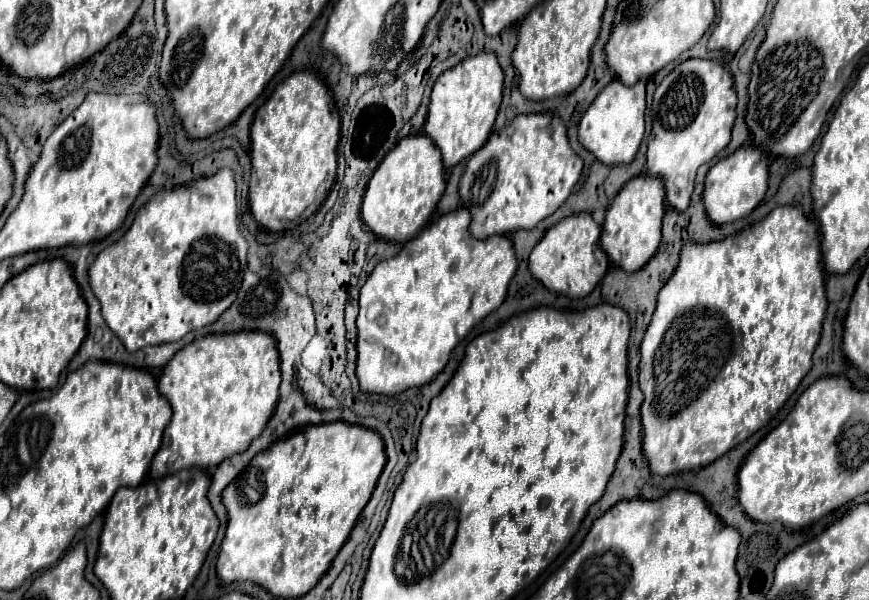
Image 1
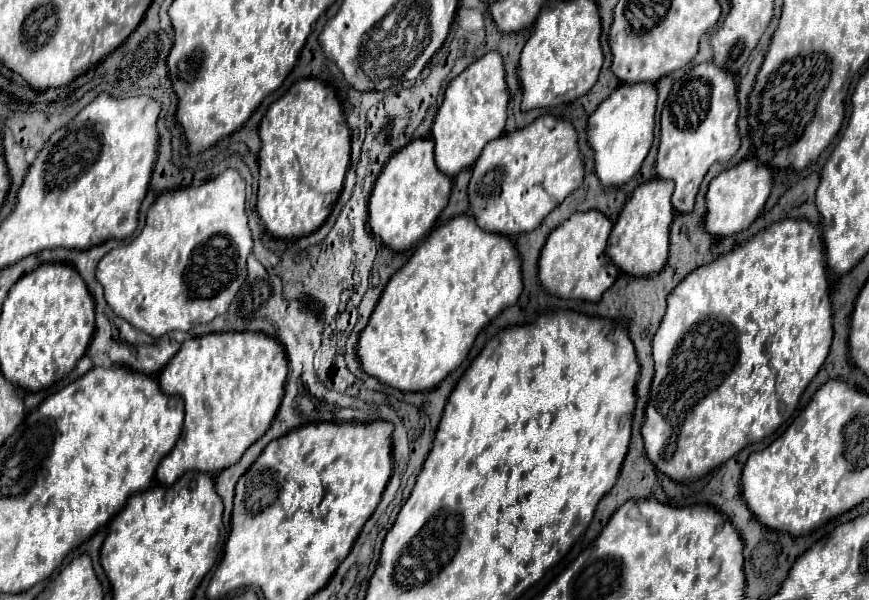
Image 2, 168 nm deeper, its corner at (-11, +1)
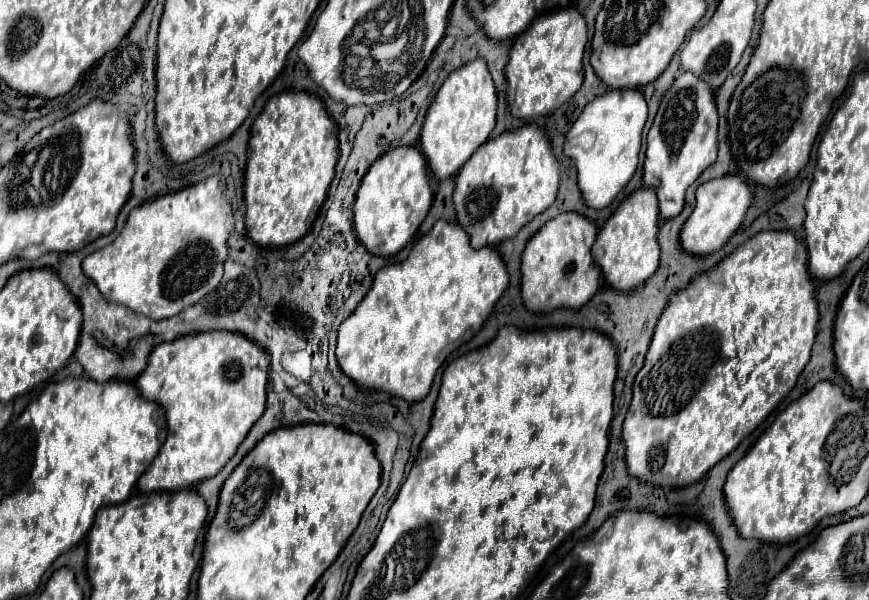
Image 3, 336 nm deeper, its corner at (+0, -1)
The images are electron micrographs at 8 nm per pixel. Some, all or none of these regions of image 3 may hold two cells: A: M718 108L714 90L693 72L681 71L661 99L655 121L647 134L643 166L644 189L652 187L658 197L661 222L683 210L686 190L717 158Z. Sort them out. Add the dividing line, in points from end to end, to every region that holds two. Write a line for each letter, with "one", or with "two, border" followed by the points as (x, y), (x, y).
A: one

